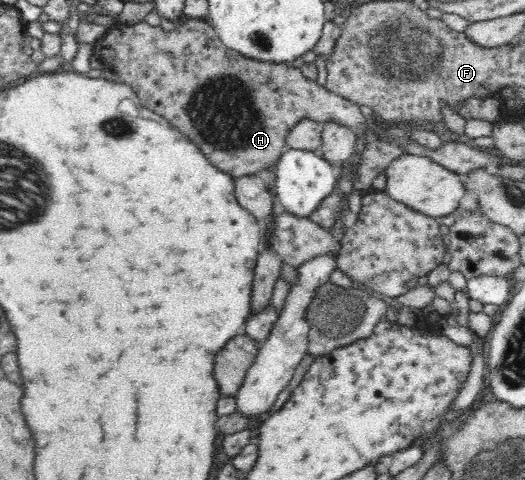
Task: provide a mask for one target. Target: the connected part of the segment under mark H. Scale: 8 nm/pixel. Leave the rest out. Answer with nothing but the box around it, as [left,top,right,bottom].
[95,17,367,178]

